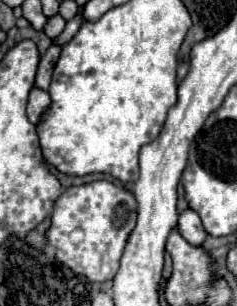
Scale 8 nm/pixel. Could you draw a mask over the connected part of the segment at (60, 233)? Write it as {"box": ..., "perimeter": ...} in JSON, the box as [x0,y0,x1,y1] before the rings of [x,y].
{"box":[45,180,137,282],"perimeter":[[[97,180],[67,188],[55,202],[51,226],[45,232],[47,244],[55,248],[57,260],[89,282],[113,280],[119,268],[127,236],[135,228],[137,202],[125,188],[107,180]]]}

